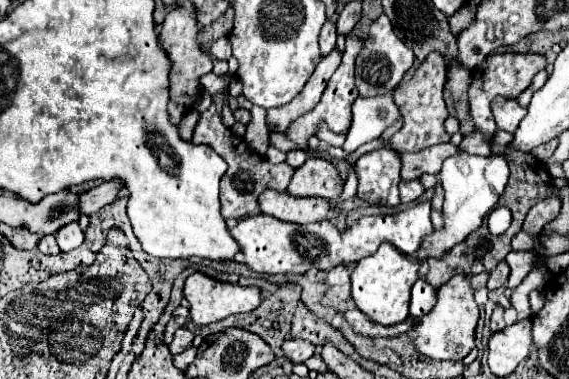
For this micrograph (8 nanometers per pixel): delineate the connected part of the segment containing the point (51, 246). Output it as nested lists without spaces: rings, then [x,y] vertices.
[[[43,235],[37,243],[37,249],[41,253],[49,253],[49,255],[57,255],[59,253],[59,247],[57,247],[57,241],[55,241],[55,235]]]

